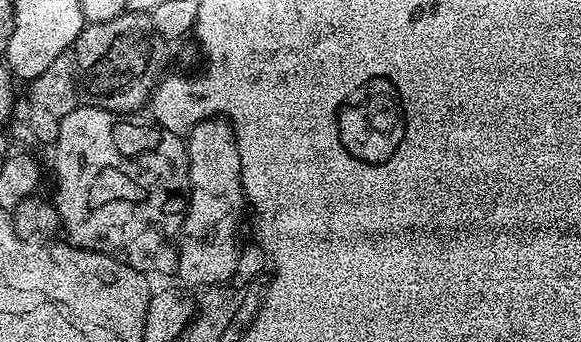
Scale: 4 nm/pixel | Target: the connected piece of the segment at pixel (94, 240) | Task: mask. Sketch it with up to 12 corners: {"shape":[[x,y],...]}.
{"shape":[[79,106],[53,145],[65,239],[176,273],[186,140]]}

